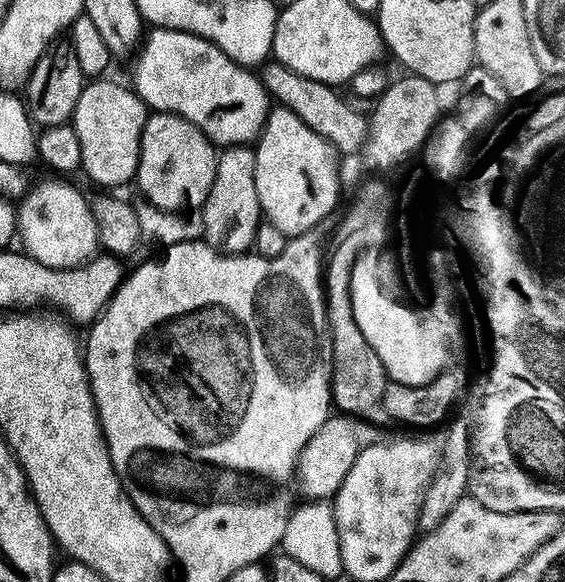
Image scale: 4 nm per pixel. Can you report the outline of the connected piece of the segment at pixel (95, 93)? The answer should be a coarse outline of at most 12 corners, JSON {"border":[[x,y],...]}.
{"border":[[107,78],[83,87],[72,123],[80,168],[103,189],[138,174],[148,109]]}

